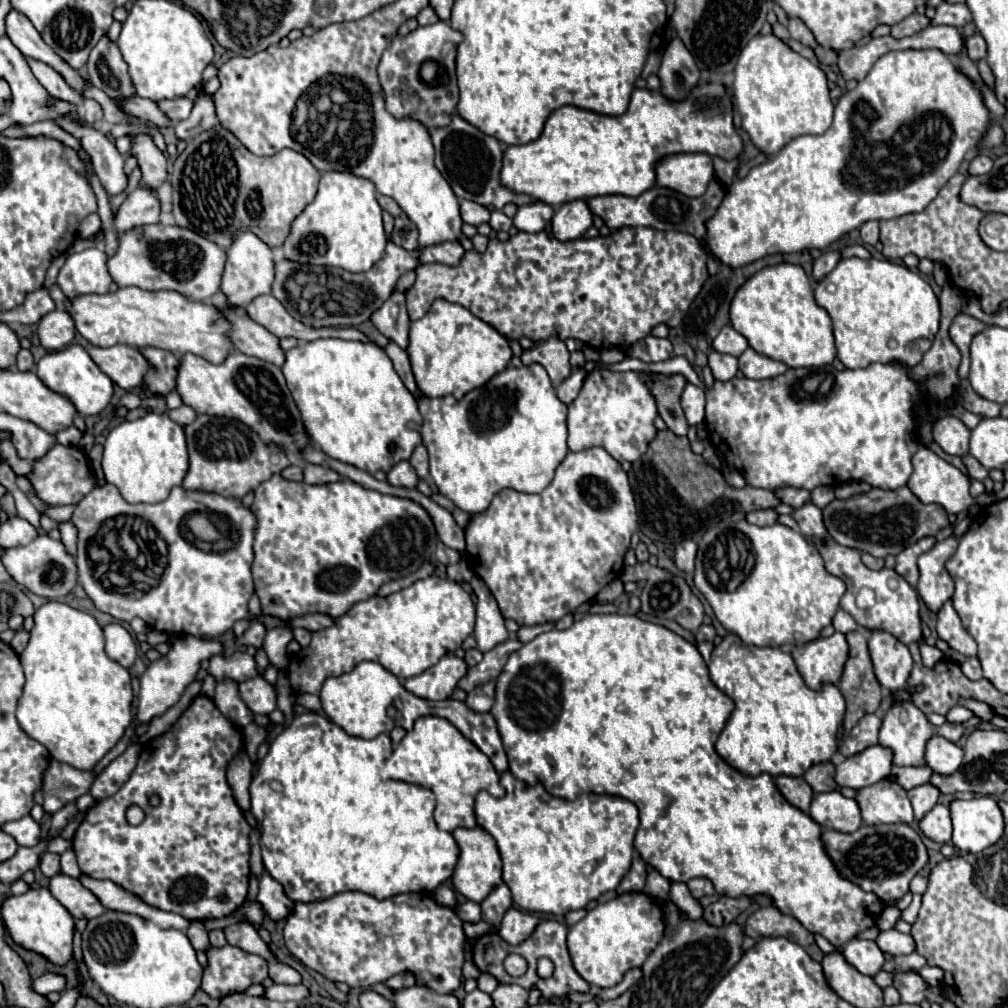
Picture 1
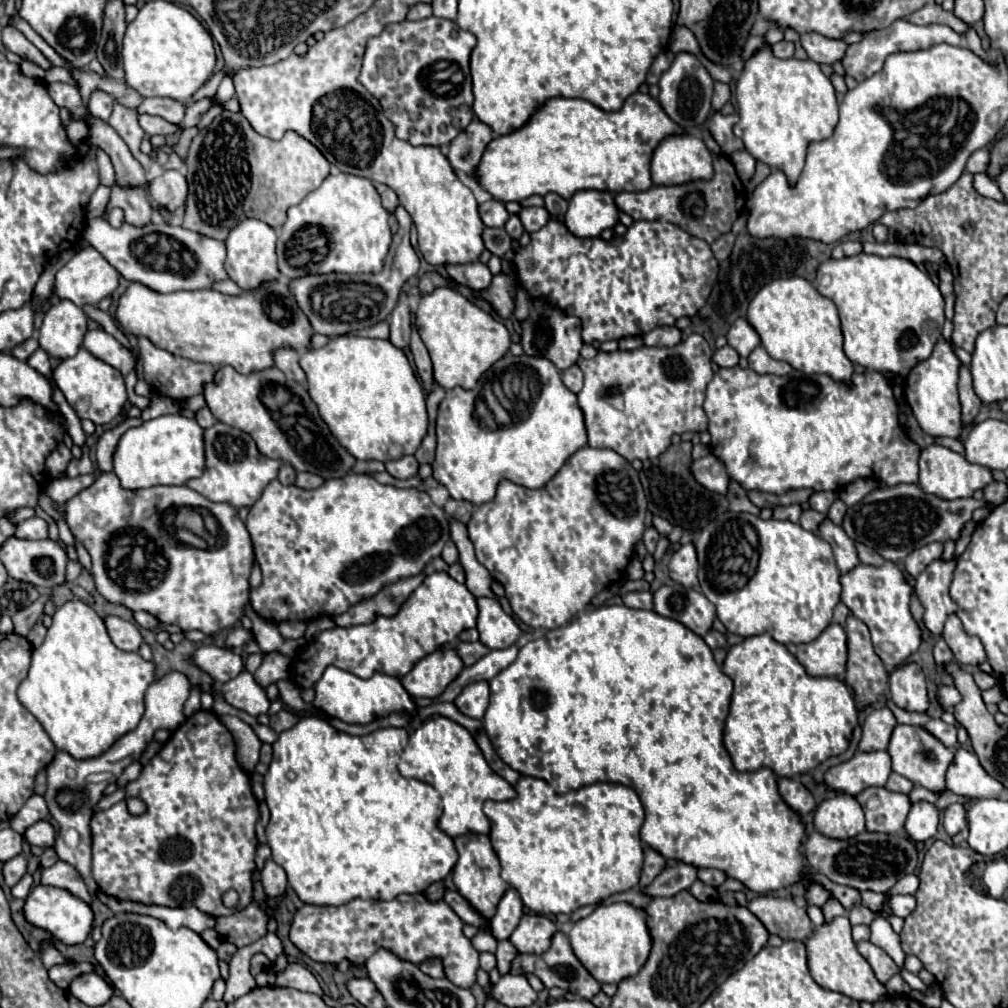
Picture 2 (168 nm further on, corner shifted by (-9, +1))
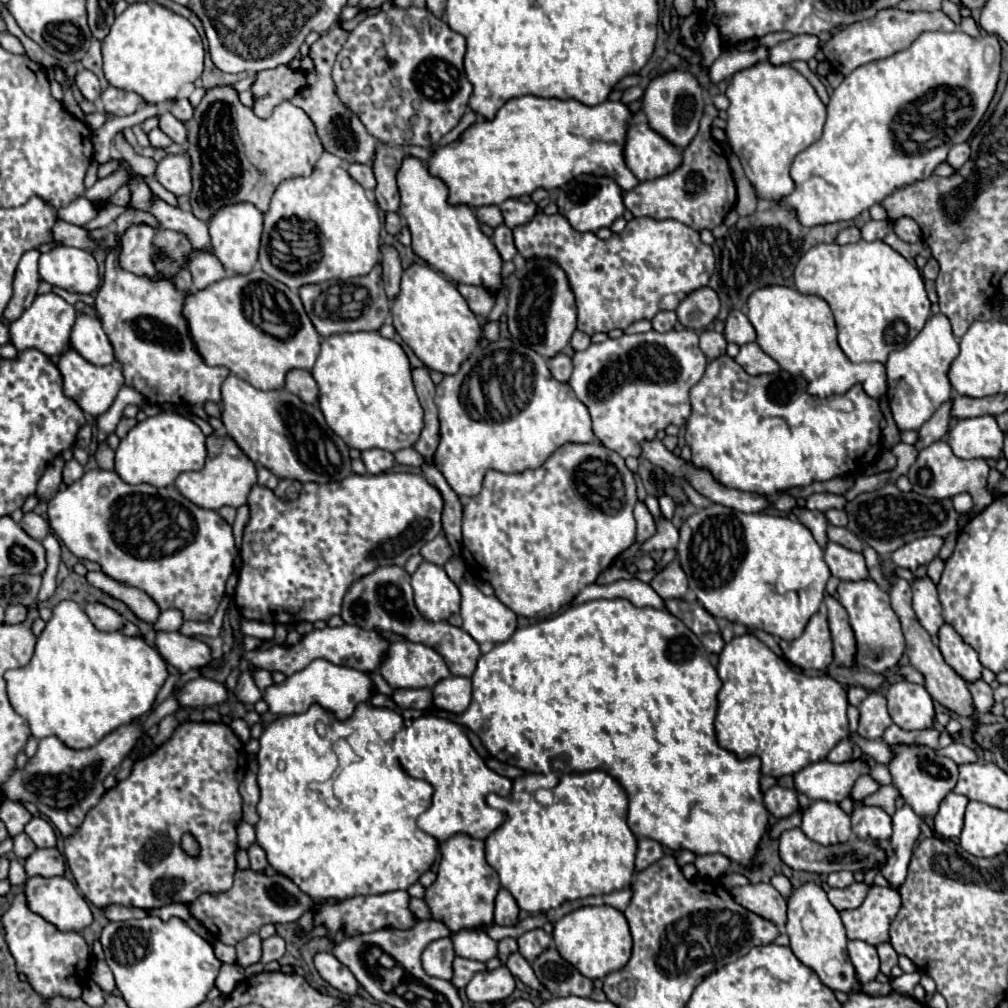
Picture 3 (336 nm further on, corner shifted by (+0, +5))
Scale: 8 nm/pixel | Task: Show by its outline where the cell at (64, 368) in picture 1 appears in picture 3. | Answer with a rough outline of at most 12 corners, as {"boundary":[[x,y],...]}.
{"boundary":[[72,348],[60,356],[64,394],[94,418],[124,386],[114,364],[90,364]]}

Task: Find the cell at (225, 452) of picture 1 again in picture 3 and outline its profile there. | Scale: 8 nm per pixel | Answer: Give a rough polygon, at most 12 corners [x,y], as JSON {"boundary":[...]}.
{"boundary":[[208,436],[206,466],[174,486],[206,510],[242,506],[254,462],[230,436]]}

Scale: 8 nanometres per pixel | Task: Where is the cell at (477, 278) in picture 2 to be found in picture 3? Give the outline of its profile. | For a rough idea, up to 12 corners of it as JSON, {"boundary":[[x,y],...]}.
{"boundary":[[460,286],[470,310],[488,316],[494,298],[478,286]]}

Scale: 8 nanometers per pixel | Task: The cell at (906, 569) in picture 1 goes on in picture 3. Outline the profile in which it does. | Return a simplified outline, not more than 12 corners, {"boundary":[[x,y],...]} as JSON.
{"boundary":[[918,538],[892,552],[892,562],[914,572],[938,556],[944,538]]}

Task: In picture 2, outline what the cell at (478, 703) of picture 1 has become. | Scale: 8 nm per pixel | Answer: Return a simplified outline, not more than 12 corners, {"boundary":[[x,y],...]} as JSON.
{"boundary":[[475,682],[455,698],[469,718],[489,706],[489,682]]}

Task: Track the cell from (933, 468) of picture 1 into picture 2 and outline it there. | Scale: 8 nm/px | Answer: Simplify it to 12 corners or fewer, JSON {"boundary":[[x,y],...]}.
{"boundary":[[945,446],[919,456],[919,486],[943,500],[993,482],[989,468]]}

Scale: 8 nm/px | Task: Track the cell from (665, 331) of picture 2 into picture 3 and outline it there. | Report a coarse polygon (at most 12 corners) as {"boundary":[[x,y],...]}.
{"boundary":[[658,312],[652,326],[658,332],[668,332],[676,324],[674,312]]}

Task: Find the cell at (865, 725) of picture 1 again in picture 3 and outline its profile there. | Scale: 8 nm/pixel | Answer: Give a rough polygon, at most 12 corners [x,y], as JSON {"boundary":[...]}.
{"boundary":[[870,692],[860,702],[858,734],[882,738],[892,724],[884,694]]}

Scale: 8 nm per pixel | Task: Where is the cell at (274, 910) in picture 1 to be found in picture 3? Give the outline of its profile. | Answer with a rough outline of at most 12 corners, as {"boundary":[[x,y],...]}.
{"boundary":[[258,844],[248,848],[250,868],[264,872],[266,854]]}

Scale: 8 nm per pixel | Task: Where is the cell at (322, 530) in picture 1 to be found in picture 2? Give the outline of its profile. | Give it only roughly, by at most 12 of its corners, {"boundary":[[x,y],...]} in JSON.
{"boundary":[[273,480],[245,524],[273,624],[343,614],[449,540],[427,492]]}

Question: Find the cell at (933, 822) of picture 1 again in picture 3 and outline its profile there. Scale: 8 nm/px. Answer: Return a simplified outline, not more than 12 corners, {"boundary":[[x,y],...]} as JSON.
{"boundary":[[950,792],[934,818],[944,838],[958,838],[968,798]]}

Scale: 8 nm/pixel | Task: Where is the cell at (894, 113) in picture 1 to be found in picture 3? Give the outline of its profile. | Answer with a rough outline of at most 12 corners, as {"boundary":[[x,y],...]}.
{"boundary":[[998,38],[856,68],[784,204],[852,220],[928,178],[994,96]]}

